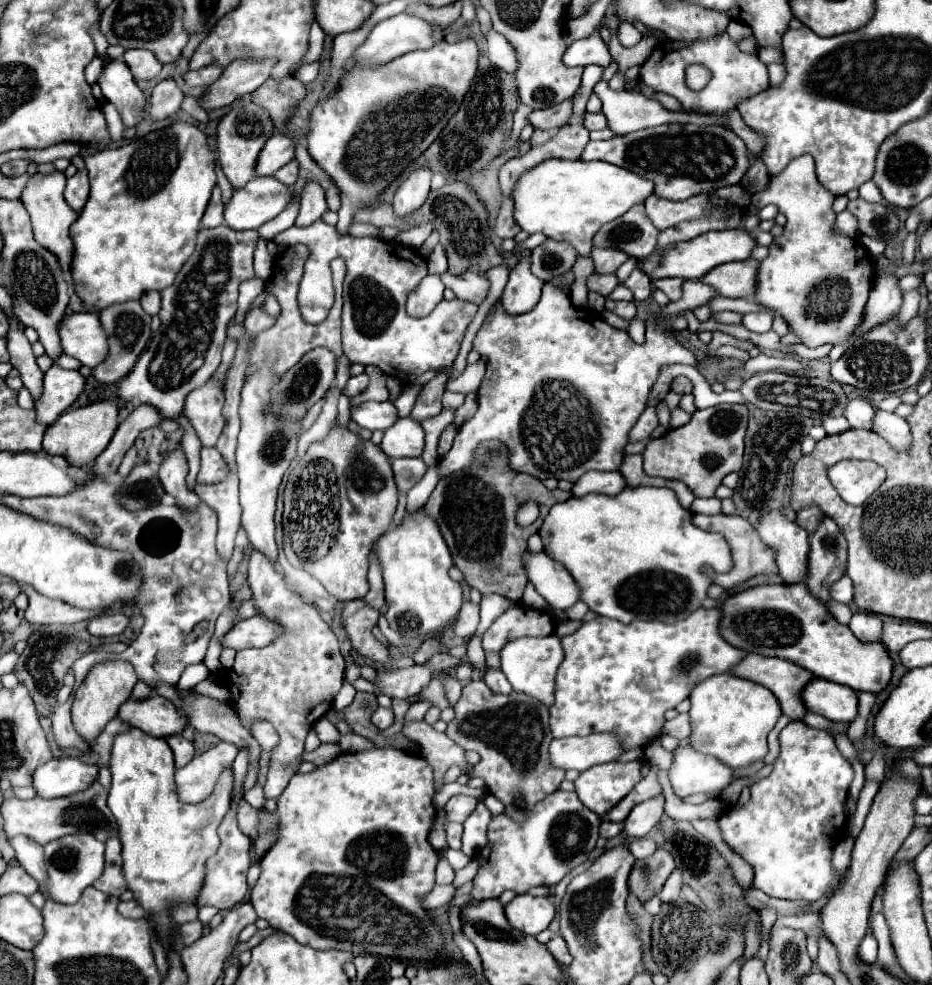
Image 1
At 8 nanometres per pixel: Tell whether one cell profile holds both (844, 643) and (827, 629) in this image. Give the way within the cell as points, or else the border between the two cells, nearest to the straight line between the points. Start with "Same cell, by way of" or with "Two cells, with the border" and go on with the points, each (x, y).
Same cell, by way of (834, 637)

